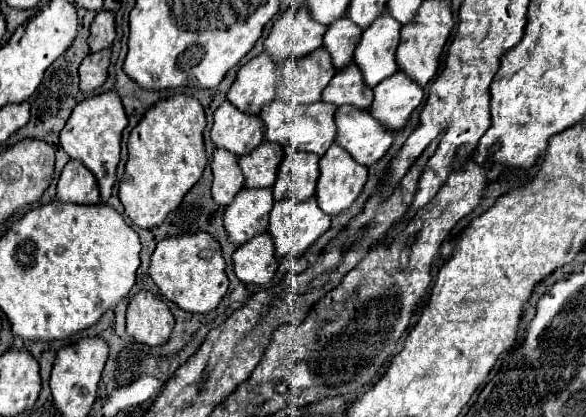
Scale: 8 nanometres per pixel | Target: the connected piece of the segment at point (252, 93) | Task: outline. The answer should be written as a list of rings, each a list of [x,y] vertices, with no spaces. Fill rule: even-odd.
[[[259,54],[239,68],[227,100],[237,110],[257,116],[265,104],[277,98],[277,80],[277,64],[267,54]]]

